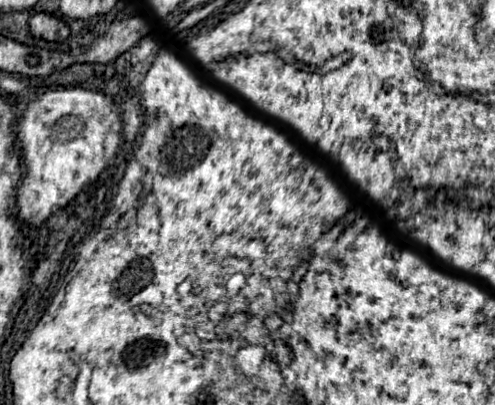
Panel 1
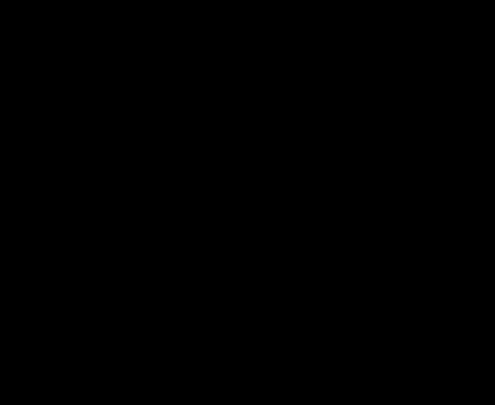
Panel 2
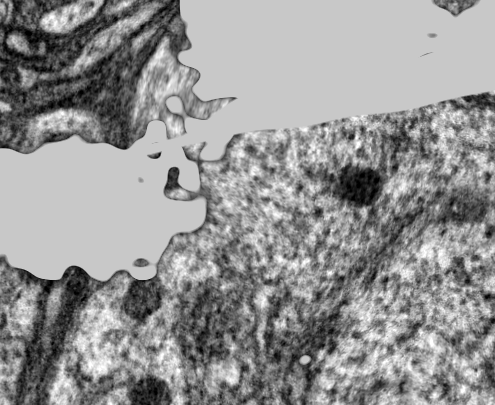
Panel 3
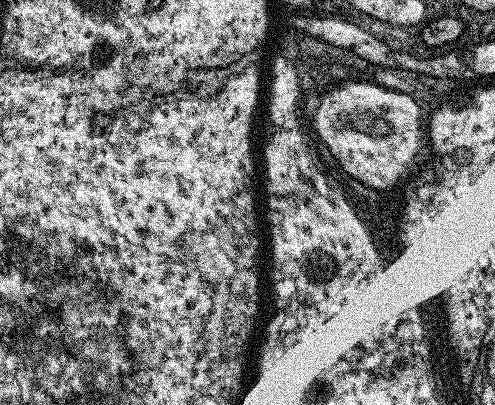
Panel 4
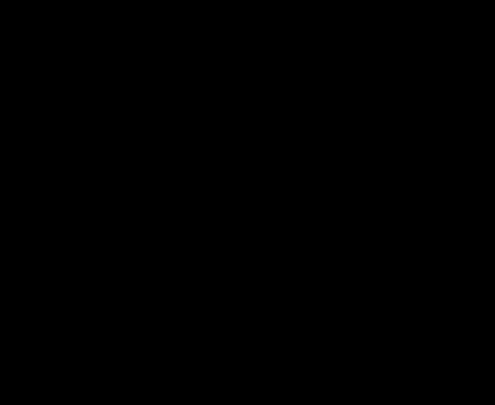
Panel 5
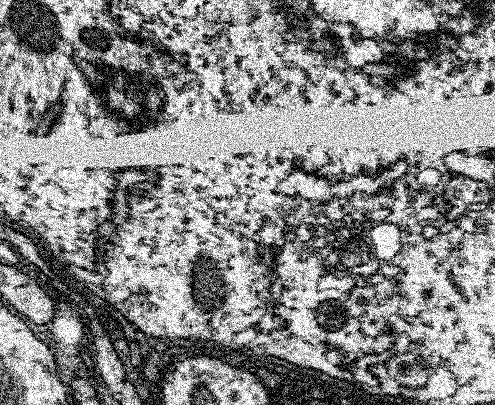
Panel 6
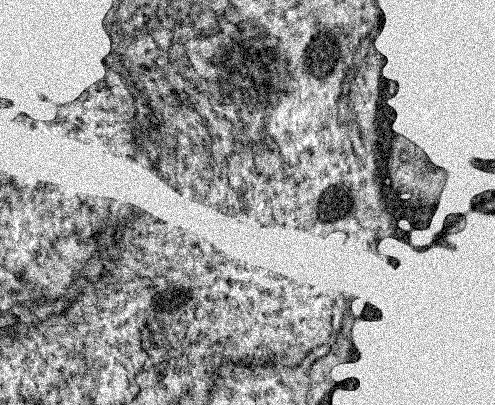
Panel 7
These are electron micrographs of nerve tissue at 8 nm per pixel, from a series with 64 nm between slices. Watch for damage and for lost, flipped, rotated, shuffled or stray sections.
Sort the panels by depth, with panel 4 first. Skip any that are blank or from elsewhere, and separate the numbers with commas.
4, 6, 7, 3, 1

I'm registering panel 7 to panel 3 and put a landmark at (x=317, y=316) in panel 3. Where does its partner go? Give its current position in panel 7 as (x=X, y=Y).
(x=171, y=141)

